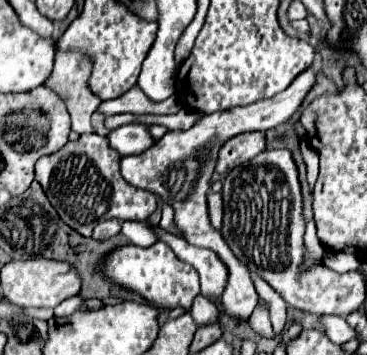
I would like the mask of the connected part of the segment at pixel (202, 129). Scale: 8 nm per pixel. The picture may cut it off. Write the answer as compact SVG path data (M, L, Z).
M307 67L299 77L293 79L293 83L285 91L277 93L277 97L271 97L267 101L259 101L259 103L253 103L253 105L247 105L247 107L237 107L237 109L205 115L205 117L197 119L191 129L167 131L151 149L147 149L141 155L121 157L121 163L119 163L121 175L125 177L125 181L155 193L157 197L161 197L163 201L173 205L173 209L175 209L173 223L183 233L183 239L187 243L213 249L221 257L221 261L225 261L225 265L231 271L229 271L229 285L225 287L221 301L223 301L225 313L229 317L239 319L239 321L249 319L249 315L255 309L259 295L253 287L249 269L245 269L233 257L233 253L231 253L229 245L223 241L221 233L215 231L209 223L205 195L207 195L207 189L209 189L209 179L213 175L213 161L217 161L217 149L229 137L233 137L237 133L245 133L245 131L267 131L271 127L285 123L285 119L289 119L301 107L307 93L313 89L315 77L317 77L317 71L313 67Z

